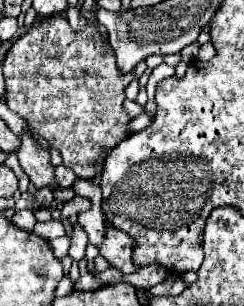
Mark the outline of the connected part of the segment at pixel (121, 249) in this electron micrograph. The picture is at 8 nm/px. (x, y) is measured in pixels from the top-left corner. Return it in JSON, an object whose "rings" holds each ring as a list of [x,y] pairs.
{"rings":[[[107,229],[105,231],[105,243],[99,247],[101,255],[123,273],[133,273],[139,267],[131,261],[131,249],[133,241],[129,241],[129,235],[125,235],[119,229]]]}

